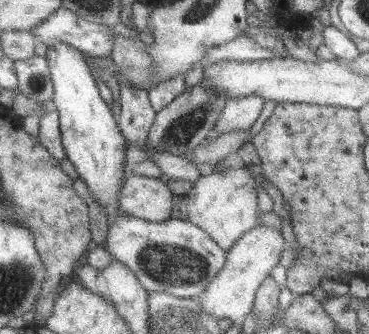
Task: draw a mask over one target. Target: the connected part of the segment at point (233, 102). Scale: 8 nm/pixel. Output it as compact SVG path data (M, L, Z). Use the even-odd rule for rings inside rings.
M260 95L229 99L221 119L216 125L215 134L250 129L262 114L266 99Z

